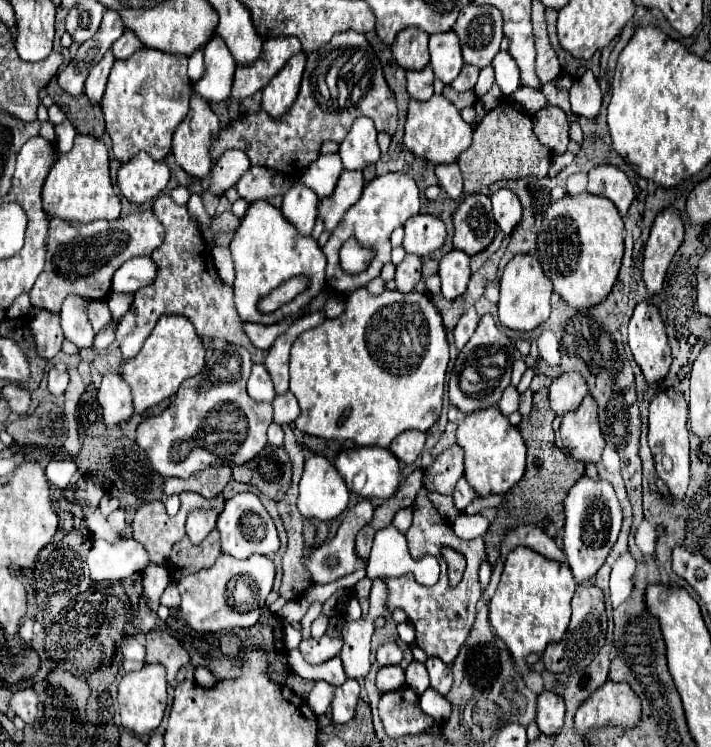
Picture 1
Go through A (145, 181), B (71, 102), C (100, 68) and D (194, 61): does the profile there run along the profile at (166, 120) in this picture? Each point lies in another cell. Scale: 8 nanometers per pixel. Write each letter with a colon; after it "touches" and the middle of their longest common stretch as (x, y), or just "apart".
A: touches (147, 154)
B: touches (103, 116)
C: touches (107, 80)
D: touches (187, 71)

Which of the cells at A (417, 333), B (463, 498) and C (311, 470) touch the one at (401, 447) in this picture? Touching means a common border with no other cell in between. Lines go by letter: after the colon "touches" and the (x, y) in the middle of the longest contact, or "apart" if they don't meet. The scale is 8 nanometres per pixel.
A: touches (405, 431)
B: apart
C: apart

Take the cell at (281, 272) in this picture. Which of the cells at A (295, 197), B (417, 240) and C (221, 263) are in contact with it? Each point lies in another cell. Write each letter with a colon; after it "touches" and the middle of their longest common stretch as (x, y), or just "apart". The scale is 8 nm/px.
A: touches (292, 224)
B: apart
C: touches (233, 264)

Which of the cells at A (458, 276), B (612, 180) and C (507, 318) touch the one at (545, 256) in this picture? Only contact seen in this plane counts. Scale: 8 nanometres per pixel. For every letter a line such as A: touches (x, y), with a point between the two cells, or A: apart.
A: apart
B: touches (609, 200)
C: touches (544, 272)

